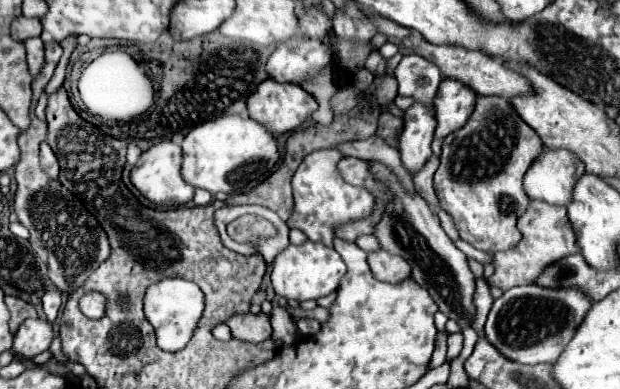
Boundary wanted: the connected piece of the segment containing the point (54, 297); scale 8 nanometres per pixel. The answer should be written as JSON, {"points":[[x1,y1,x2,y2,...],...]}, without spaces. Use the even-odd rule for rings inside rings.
{"points":[[50,288,50,290,44,292,44,296,42,296,42,308,44,308,44,314,48,316,50,322,54,322,54,318,58,316,60,304,62,304,62,294,60,294,58,288]]}

